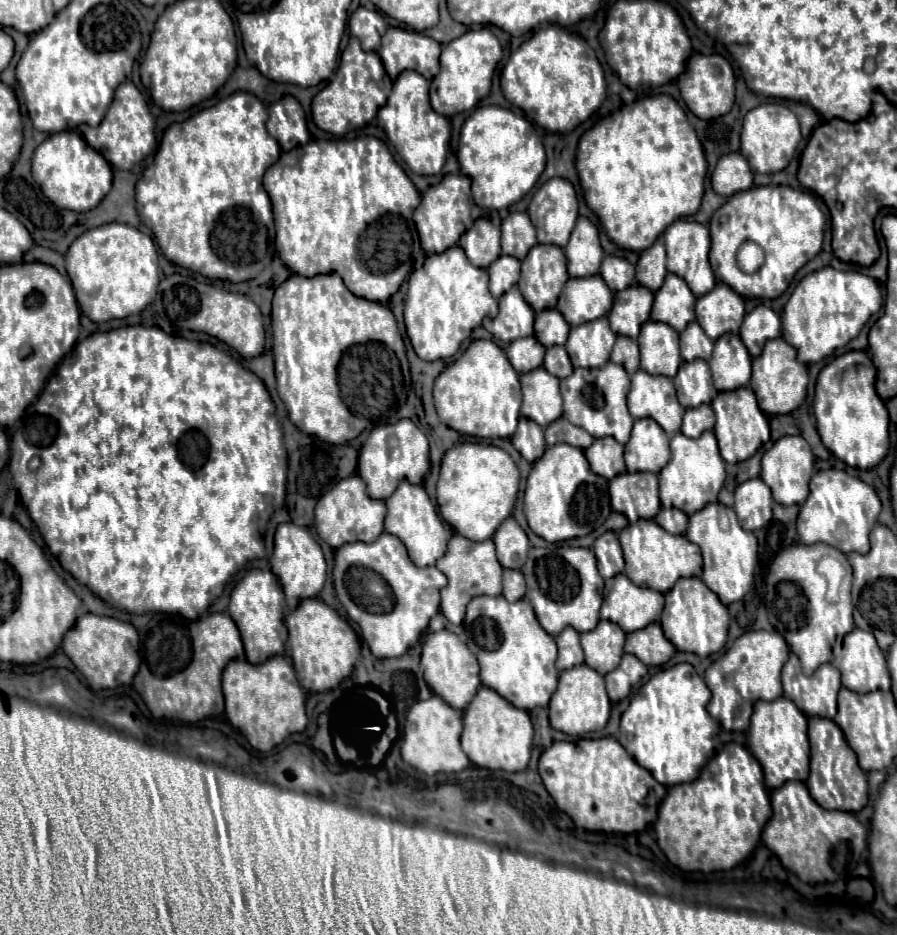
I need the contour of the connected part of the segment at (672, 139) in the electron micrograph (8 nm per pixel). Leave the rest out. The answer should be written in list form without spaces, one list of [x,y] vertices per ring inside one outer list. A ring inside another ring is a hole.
[[[654,95],[624,105],[601,118],[580,137],[576,153],[576,169],[580,185],[584,179],[584,199],[588,207],[598,215],[606,235],[622,249],[644,251],[648,249],[664,229],[680,217],[694,215],[700,209],[704,195],[706,159],[694,127],[688,123],[686,113],[670,95]]]

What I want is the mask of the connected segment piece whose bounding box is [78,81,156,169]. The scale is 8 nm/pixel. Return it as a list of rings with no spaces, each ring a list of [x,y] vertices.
[[[126,81],[116,89],[114,101],[98,127],[80,125],[78,129],[80,129],[82,137],[88,141],[88,145],[94,147],[96,151],[100,151],[114,169],[132,169],[156,147],[154,117],[146,105],[142,93],[136,89],[136,85],[132,81]]]

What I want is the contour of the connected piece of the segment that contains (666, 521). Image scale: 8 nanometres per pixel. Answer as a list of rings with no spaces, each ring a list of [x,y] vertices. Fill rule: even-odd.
[[[660,509],[654,521],[664,527],[668,533],[682,535],[684,527],[688,525],[688,515],[684,515],[680,509]]]

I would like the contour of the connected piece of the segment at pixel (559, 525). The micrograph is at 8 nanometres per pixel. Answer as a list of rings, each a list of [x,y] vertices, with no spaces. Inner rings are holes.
[[[566,443],[546,447],[544,455],[534,463],[524,491],[524,515],[530,529],[544,541],[556,543],[588,535],[598,529],[610,513],[608,481],[590,471],[584,451],[568,447]]]

